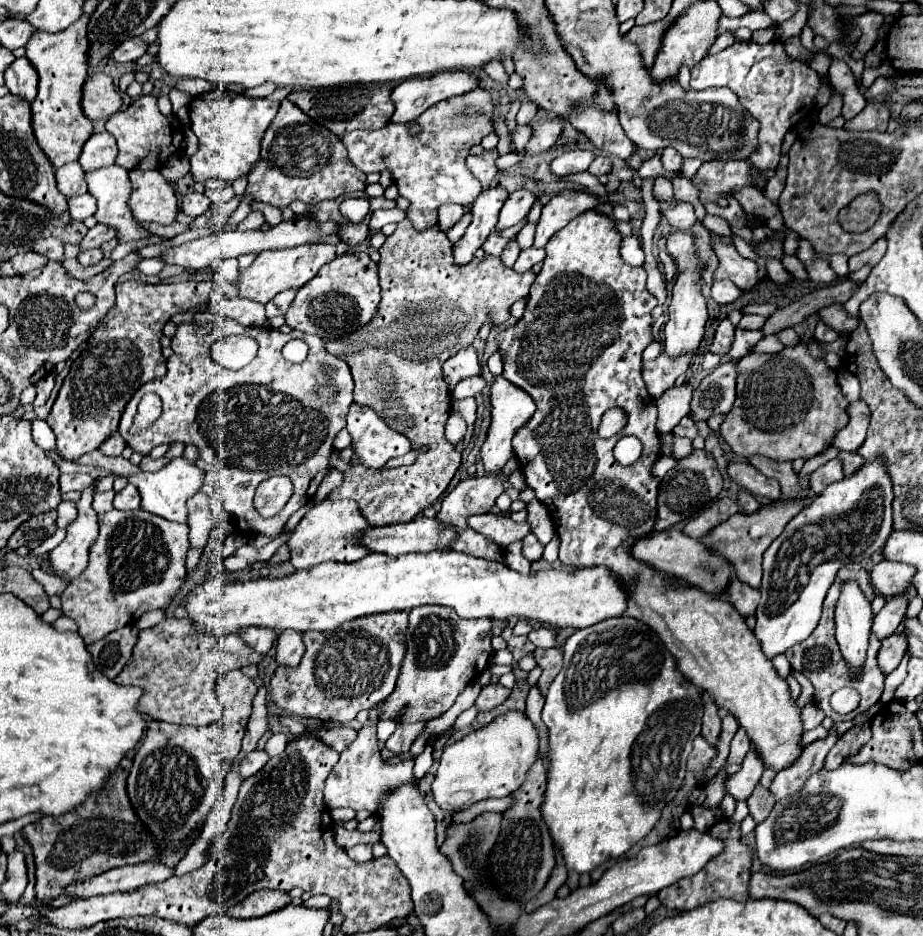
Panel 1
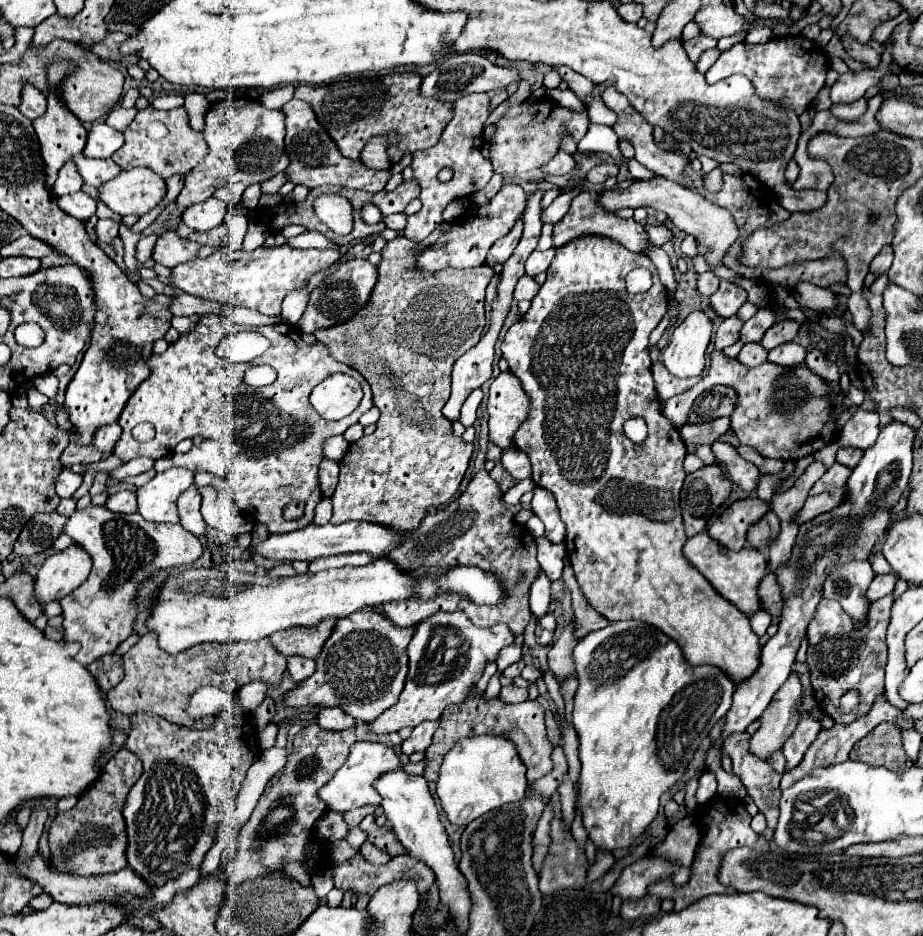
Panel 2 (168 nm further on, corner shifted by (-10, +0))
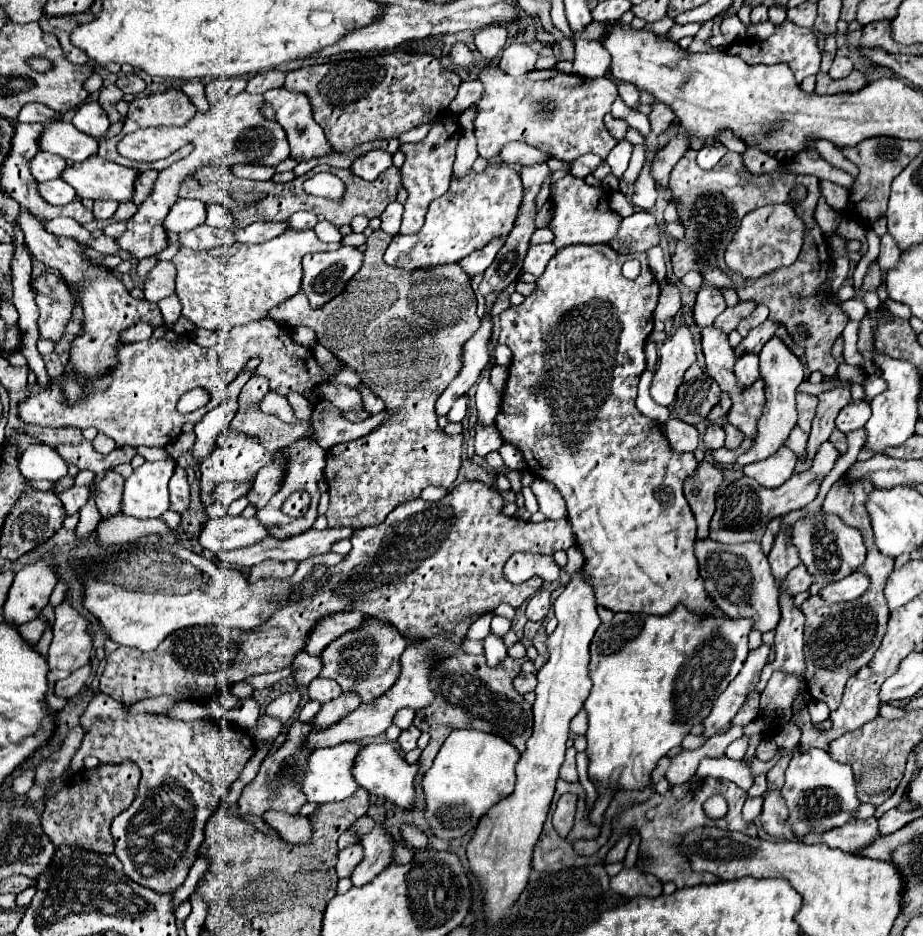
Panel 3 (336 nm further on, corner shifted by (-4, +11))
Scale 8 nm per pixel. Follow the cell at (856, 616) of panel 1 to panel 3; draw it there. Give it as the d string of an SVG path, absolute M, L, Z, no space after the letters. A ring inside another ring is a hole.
M822 510L794 522L792 544L796 546L802 564L816 578L810 588L810 594L818 594L818 590L826 586L826 578L846 578L848 574L852 574L866 556L866 546L862 542L860 530L848 526L836 514L822 514Z

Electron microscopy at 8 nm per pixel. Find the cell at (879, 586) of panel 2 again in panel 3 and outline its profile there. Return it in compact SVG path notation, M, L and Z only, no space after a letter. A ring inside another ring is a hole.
M854 572L850 576L846 576L844 580L832 582L828 586L824 586L820 590L822 600L834 604L834 602L846 602L846 600L854 600L858 596L862 596L862 592L866 592L868 588L868 580L866 576L860 576L860 572Z

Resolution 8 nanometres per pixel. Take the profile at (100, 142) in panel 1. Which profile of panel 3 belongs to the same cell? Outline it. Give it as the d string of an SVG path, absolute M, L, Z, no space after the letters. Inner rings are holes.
M84 102L76 108L76 114L72 118L72 124L76 128L80 128L82 132L90 134L90 136L100 136L100 134L106 134L110 122L108 122L108 116L104 112L104 108L98 104L98 102Z

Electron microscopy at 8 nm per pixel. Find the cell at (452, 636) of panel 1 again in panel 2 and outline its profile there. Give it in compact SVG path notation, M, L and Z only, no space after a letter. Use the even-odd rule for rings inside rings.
M440 611L424 619L408 645L410 669L404 691L396 705L384 711L370 723L374 733L392 733L400 727L416 727L422 721L438 721L448 705L458 705L476 687L484 673L486 663L498 659L500 649L514 643L514 635L506 625L494 625L488 629L476 627L464 611Z

